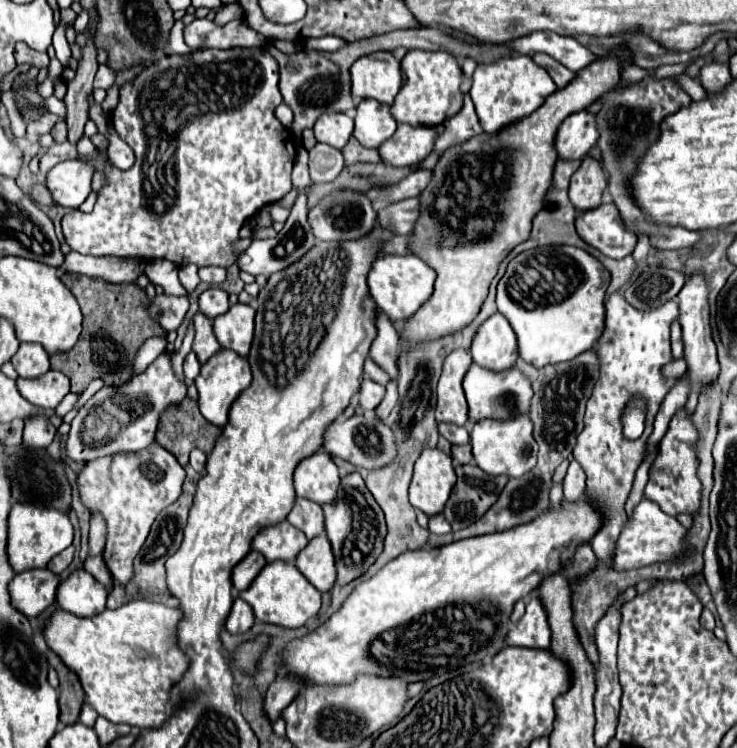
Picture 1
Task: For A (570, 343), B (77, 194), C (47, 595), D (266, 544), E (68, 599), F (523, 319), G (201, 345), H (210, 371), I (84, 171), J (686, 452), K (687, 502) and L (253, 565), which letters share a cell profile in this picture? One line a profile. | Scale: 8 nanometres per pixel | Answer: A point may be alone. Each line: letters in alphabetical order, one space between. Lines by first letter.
A F
B I
C
D
E
G
H
J K
L

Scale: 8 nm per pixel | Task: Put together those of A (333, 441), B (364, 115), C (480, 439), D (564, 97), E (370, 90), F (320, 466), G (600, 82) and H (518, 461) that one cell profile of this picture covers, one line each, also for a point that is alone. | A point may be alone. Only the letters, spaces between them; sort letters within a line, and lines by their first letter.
A
B
C H
D G
E
F

